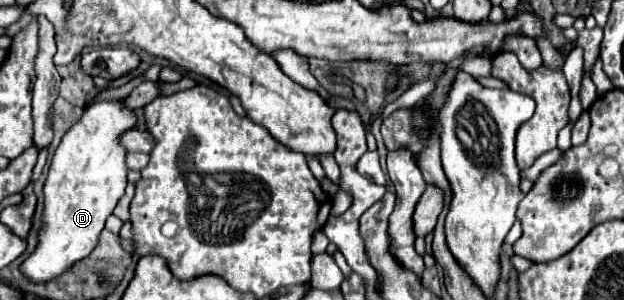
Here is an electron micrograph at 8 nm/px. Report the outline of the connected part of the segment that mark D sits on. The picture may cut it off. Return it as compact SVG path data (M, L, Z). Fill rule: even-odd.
M106 99L92 103L82 119L64 133L44 185L44 229L38 235L36 251L22 265L30 281L56 279L96 247L108 215L126 189L128 151L120 145L120 137L134 127L136 113L124 105L124 99Z

